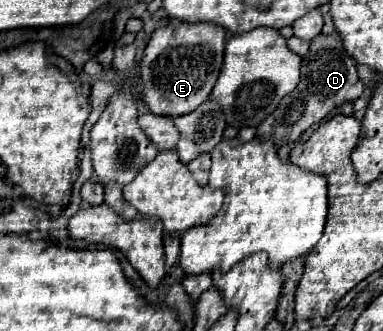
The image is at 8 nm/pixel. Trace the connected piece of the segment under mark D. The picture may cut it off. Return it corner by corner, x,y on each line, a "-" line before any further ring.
318,35
316,39
310,41
308,53
302,57
302,71
300,71
300,83
292,93
288,93
280,103
274,113
264,119
258,127
258,135
264,137
264,131
268,133
266,137
278,139
278,143
286,143
288,135
296,135
296,139
312,125
318,125
324,121
330,111
336,105
342,105
346,101
354,101
362,95
364,83
358,79
356,73
356,61
346,53
342,47
342,37
340,35

